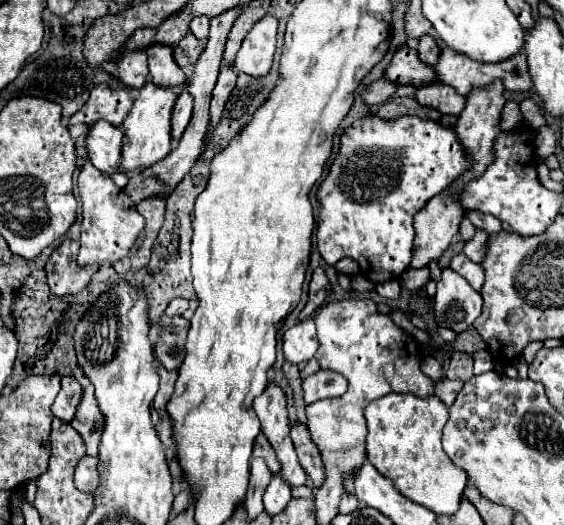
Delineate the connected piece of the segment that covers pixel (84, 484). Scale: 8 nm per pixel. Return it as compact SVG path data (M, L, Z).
M85 456L79 460L75 468L75 488L81 492L93 492L99 486L97 474L97 458Z

